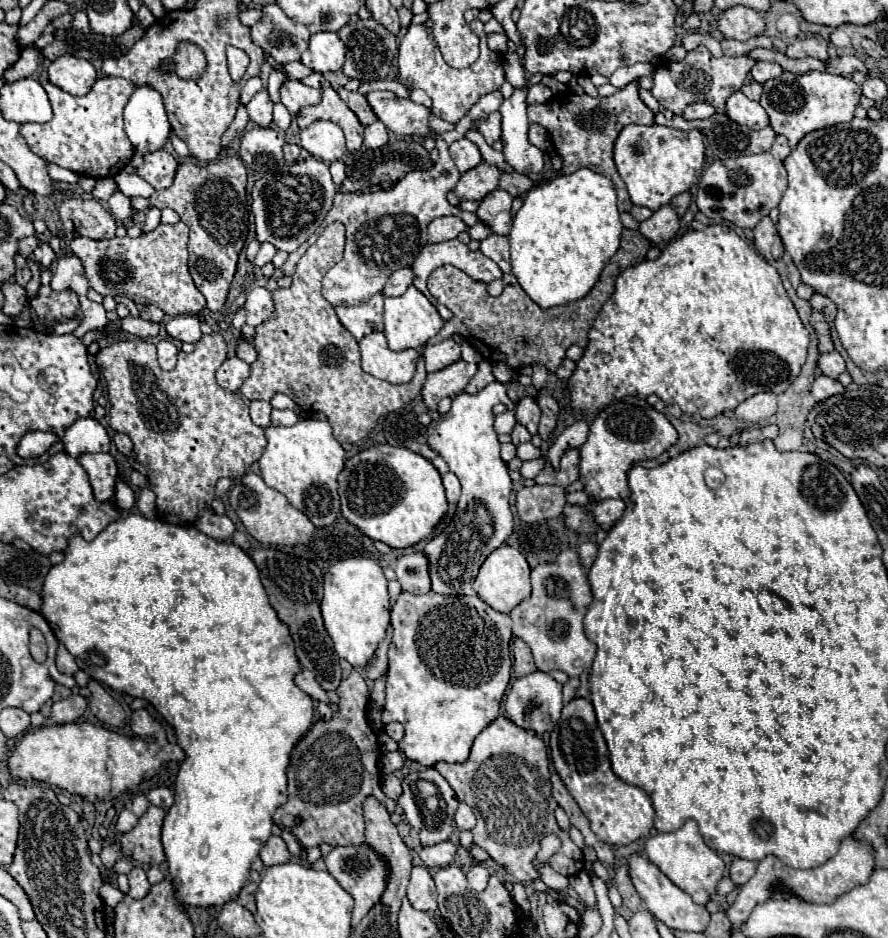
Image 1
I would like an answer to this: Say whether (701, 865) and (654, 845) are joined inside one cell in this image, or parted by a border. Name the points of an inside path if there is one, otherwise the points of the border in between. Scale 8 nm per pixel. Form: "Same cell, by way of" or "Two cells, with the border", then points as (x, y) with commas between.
Same cell, by way of (675, 861)

